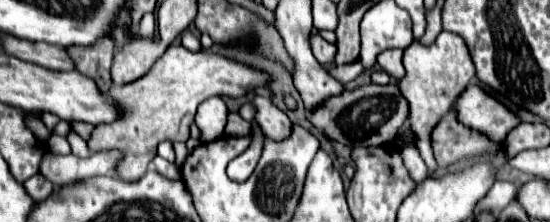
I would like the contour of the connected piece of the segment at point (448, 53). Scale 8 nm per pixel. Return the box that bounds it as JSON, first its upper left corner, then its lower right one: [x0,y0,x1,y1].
[400,31,474,170]

